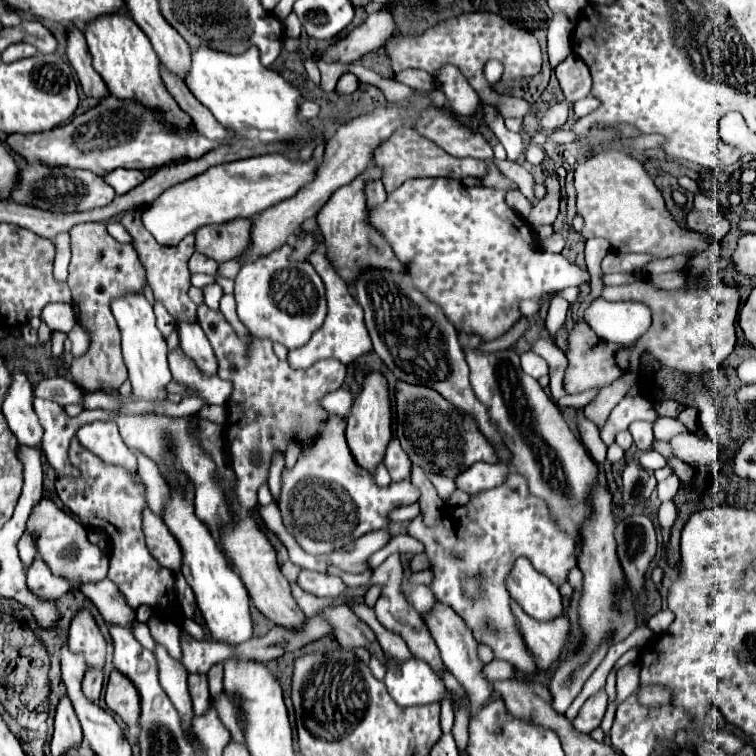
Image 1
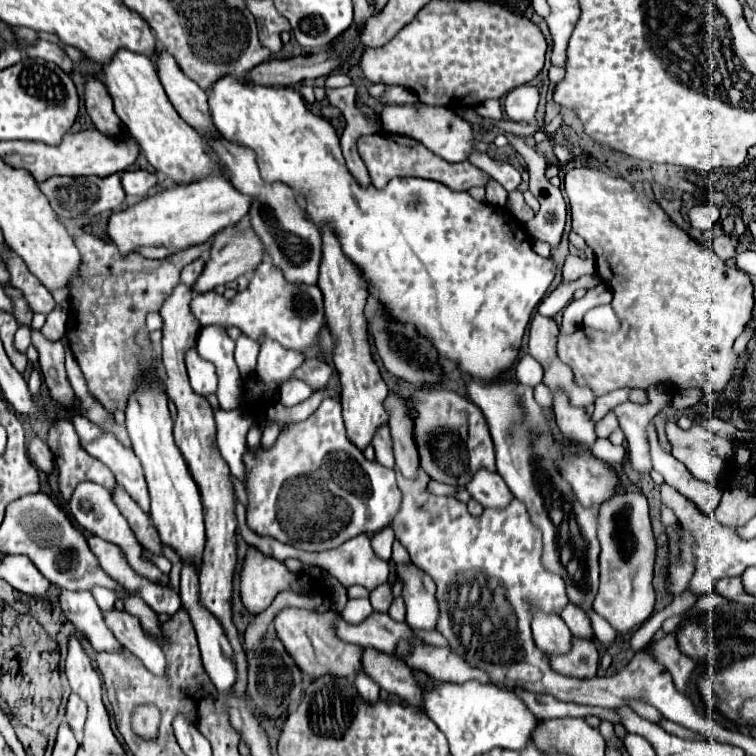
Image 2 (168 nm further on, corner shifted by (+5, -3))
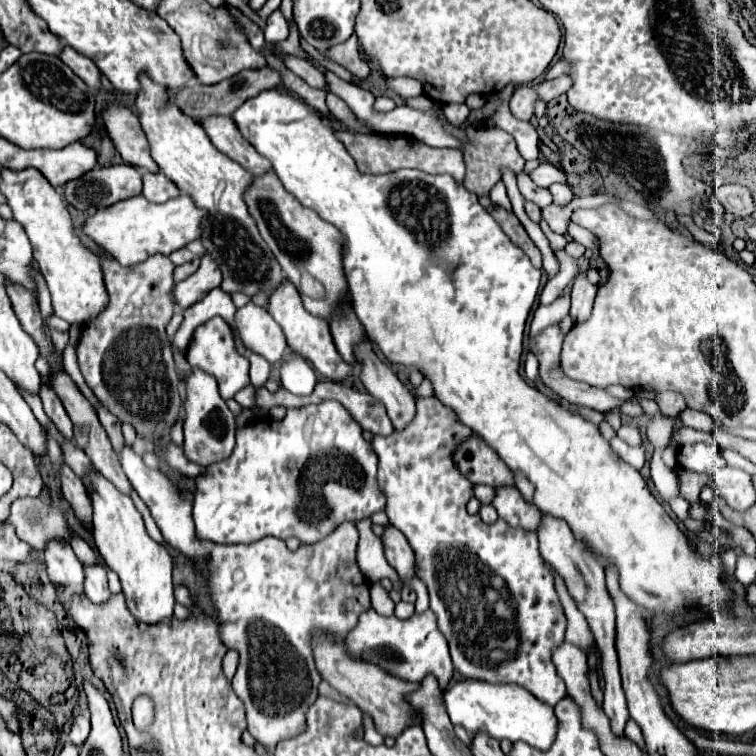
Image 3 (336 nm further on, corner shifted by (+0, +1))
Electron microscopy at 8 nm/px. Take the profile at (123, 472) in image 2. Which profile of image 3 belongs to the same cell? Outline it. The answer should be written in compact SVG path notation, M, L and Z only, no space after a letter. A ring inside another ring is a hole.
M128 447L122 451L122 469L140 499L148 505L164 541L184 553L192 561L194 569L206 579L208 597L218 613L218 635L228 649L240 653L232 687L244 703L250 735L264 747L274 749L280 741L304 733L306 713L318 697L318 683L322 679L314 665L312 635L316 631L324 631L332 643L340 643L356 627L360 615L372 607L370 583L356 561L359 540L356 526L340 523L326 539L312 545L302 543L296 551L290 551L286 543L276 537L264 537L250 545L216 545L196 535L192 517L194 496L190 491L180 491L160 471L148 469L142 457Z

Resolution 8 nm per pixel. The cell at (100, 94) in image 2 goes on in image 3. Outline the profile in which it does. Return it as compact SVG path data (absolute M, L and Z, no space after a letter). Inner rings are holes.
M108 105L104 109L104 123L124 163L150 173L158 173L158 167L150 157L150 145L140 127L140 121L136 115L132 115L130 109Z

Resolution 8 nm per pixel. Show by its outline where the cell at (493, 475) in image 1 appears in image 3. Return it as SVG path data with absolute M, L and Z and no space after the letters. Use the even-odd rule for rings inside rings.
M504 487L496 491L494 503L492 503L506 523L512 523L512 527L520 527L526 531L538 531L542 513L536 505L528 503L522 493L516 487Z

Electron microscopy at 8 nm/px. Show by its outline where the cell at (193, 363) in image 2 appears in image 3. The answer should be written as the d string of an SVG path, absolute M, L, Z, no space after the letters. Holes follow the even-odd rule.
M194 369L186 379L186 397L184 397L184 455L188 461L206 467L208 463L216 463L226 459L234 449L234 433L236 433L236 417L224 403L218 393L216 379L212 375L204 375L200 369Z

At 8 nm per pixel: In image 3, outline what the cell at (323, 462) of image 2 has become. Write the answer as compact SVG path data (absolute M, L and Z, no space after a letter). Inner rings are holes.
M324 401L320 405L304 405L300 409L288 409L286 417L282 421L272 421L272 419L252 419L244 427L236 429L236 447L230 457L212 463L206 467L206 471L198 477L194 477L194 523L196 531L202 539L214 541L214 543L254 543L262 537L278 537L278 539L288 539L288 537L298 537L302 543L316 543L324 539L328 533L332 533L340 523L344 521L358 521L358 519L368 519L374 511L384 509L384 493L378 491L376 487L376 455L370 449L370 443L362 437L362 427L350 417L350 413L338 403L338 401Z

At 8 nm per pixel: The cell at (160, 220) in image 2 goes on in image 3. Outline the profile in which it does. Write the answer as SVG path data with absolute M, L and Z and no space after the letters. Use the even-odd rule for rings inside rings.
M138 195L100 209L84 219L82 233L90 237L96 245L100 245L120 265L128 267L156 253L170 255L172 251L184 247L188 241L196 239L200 235L202 215L204 211L196 211L196 205L192 203L192 199L188 199L188 195L178 195L176 199L162 205L150 203L144 199L144 195Z

